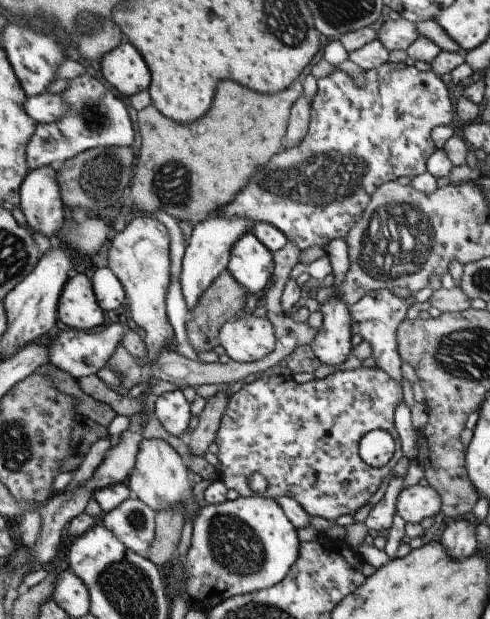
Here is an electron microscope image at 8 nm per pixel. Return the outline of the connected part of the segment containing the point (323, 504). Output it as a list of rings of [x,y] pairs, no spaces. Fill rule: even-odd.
[[[361,366],[353,371],[338,371],[323,379],[301,384],[282,372],[268,373],[259,379],[244,382],[237,392],[229,396],[213,440],[217,446],[218,480],[228,490],[236,490],[240,497],[249,497],[253,492],[249,490],[246,478],[258,472],[267,482],[265,491],[260,494],[262,496],[271,499],[290,497],[308,516],[319,516],[331,522],[342,514],[352,515],[367,504],[368,498],[403,456],[392,423],[393,410],[400,401],[401,386],[376,367],[369,369]],[[374,429],[389,432],[397,449],[384,466],[367,468],[359,457],[358,445],[362,435]]]

